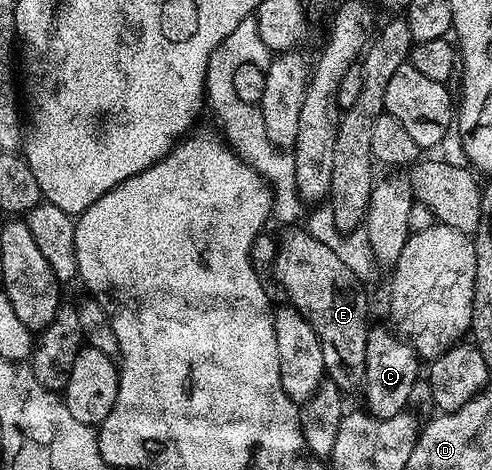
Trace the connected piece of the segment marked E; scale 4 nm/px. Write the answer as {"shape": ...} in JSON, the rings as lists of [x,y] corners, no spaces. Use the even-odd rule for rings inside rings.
{"shape":[[[289,226],[284,231],[285,233],[279,236],[273,272],[277,276],[277,281],[283,286],[285,300],[296,312],[303,314],[307,322],[311,322],[311,330],[315,330],[319,338],[319,346],[323,346],[326,377],[333,380],[335,386],[339,386],[342,394],[350,394],[349,392],[355,391],[356,388],[358,391],[365,383],[367,334],[371,327],[369,300],[361,289],[362,281],[347,268],[346,263],[335,254],[334,250],[331,250],[330,246],[310,236],[304,227]]]}

